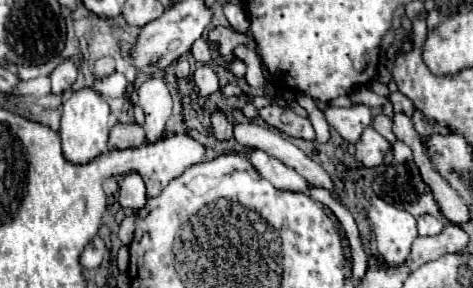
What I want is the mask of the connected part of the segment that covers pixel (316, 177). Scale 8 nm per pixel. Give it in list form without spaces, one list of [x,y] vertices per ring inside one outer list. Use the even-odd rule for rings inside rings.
[[[246,122],[246,124],[236,124],[234,126],[234,138],[248,148],[258,148],[268,152],[270,156],[282,160],[284,164],[290,164],[296,172],[300,172],[310,184],[314,186],[324,186],[332,190],[332,180],[324,172],[324,168],[316,162],[312,162],[300,148],[296,148],[292,142],[280,136],[280,132],[274,132],[266,126],[260,126],[256,122]]]

